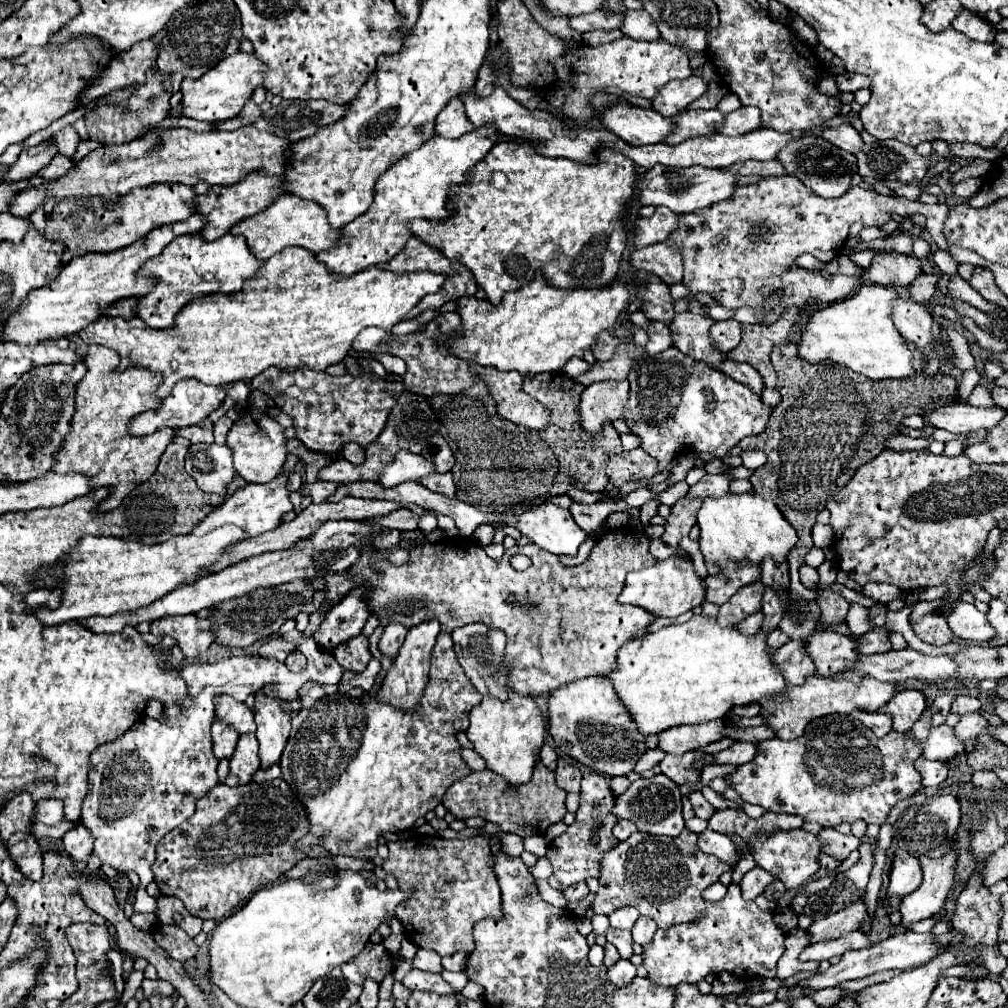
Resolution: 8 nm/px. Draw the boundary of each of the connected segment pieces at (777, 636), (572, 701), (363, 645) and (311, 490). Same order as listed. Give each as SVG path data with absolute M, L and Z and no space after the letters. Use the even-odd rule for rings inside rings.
M776 628L768 635L768 649L775 653L782 645L789 641L789 637L785 635L779 628Z
M586 677L554 691L548 699L548 733L560 753L610 777L628 775L648 751L644 743L646 735L638 731L636 721L620 703L608 677Z
M360 635L360 641L346 641L344 645L334 649L334 659L340 663L342 669L352 669L356 673L362 673L372 659L372 653L368 649L368 639Z
M316 481L314 485L302 485L302 493L304 495L310 495L314 503L322 503L322 501L328 501L330 495L336 493L340 485L338 483L328 483L328 481Z

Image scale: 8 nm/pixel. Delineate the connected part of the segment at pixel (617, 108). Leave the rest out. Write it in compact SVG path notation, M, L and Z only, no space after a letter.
M612 103L602 113L602 123L634 147L664 143L674 131L672 117L664 117L654 109L640 109L626 103Z

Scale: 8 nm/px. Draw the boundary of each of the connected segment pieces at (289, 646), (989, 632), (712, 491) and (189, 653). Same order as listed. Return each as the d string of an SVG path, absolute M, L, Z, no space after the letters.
M274 637L274 639L270 639L268 643L264 643L258 653L260 653L262 657L276 657L280 663L284 663L286 657L288 657L292 651L296 651L296 645L294 645L294 643L288 643L288 641L284 641L282 637Z
M956 603L954 611L950 613L950 629L954 631L956 637L972 641L972 643L982 643L990 641L996 637L994 627L988 623L986 615L980 613L974 605L970 603Z
M730 473L724 475L704 475L696 485L690 487L688 495L698 495L698 497L708 497L708 495L726 495L730 489L730 481L734 477Z
M182 615L182 617L164 617L152 623L150 629L154 635L174 635L176 643L182 647L186 657L196 657L204 653L212 641L214 631L208 619L200 619L198 615Z

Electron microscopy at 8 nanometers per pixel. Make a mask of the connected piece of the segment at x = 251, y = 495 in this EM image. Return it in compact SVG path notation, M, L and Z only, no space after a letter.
M280 473L268 483L250 483L246 487L238 489L230 499L224 501L222 507L214 509L214 513L210 513L204 521L200 521L200 525L196 525L196 529L192 533L204 535L206 531L212 531L214 527L220 527L224 523L234 523L234 525L242 527L244 531L250 531L250 535L254 535L254 537L260 533L272 531L274 527L278 527L282 523L282 515L294 509L294 505L290 501L290 491L288 491L288 477L290 477L290 473Z

